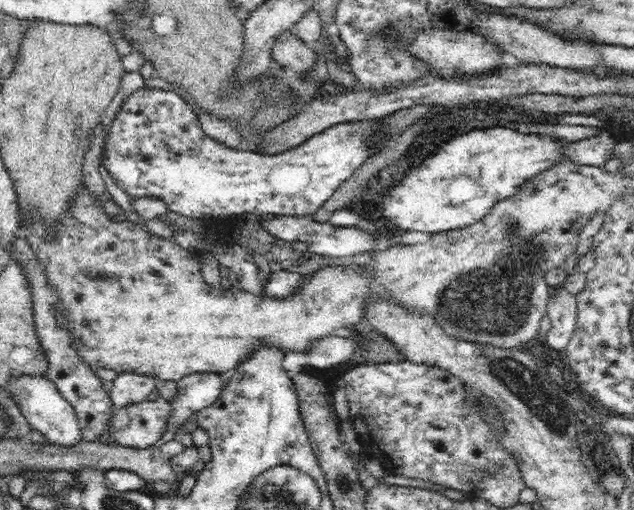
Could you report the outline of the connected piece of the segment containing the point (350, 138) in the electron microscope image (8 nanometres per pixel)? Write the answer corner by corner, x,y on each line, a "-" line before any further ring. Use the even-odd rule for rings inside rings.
143,86
125,98
111,125
104,128
105,145
101,145
100,161
130,196
161,198
172,211
203,219
207,225
223,225
244,212
301,217
314,214
373,155
379,147
377,143
393,136
387,116
343,121
323,130
299,147
274,156
259,154
249,147
233,148
203,132
193,106
182,95

